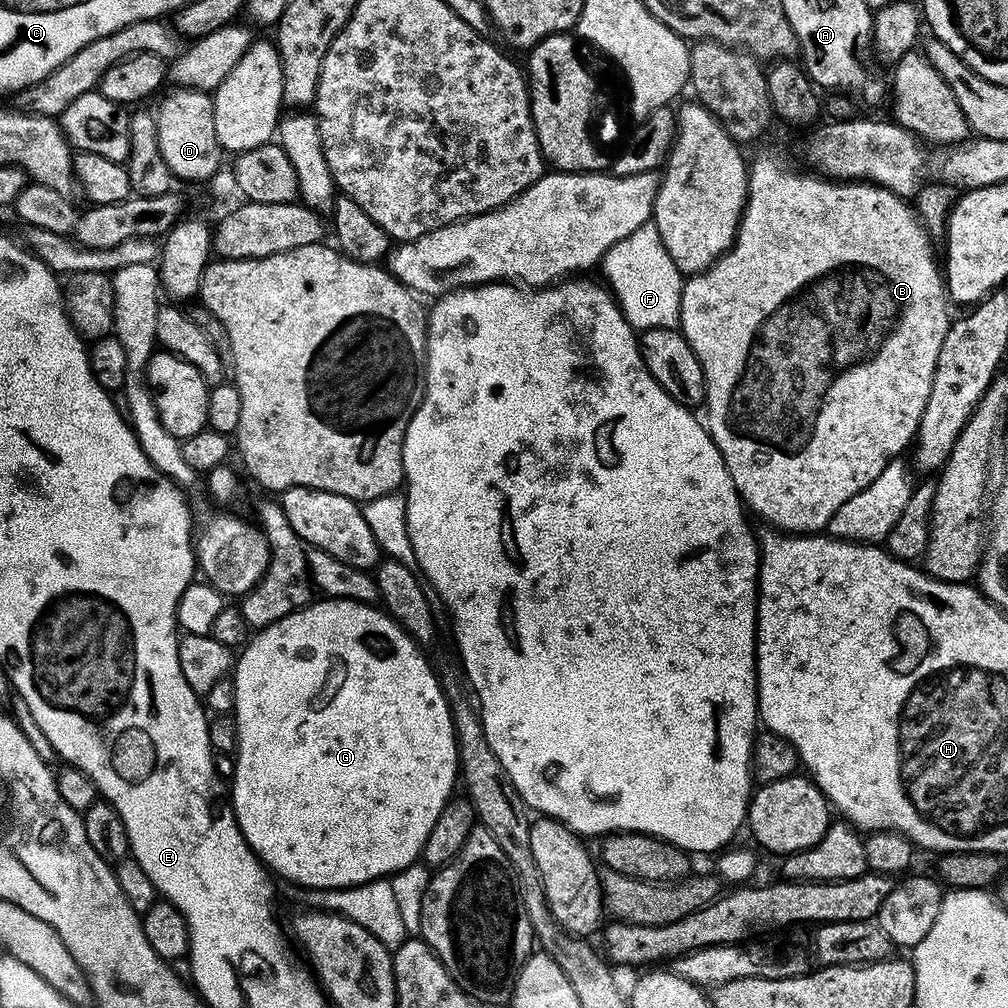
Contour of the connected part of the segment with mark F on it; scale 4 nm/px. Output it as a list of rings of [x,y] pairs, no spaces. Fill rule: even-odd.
[[[655,223],[638,226],[634,234],[626,234],[622,242],[610,246],[602,261],[603,268],[603,279],[632,328],[675,328],[679,325],[680,291],[684,288],[685,277],[678,266],[674,266]]]

